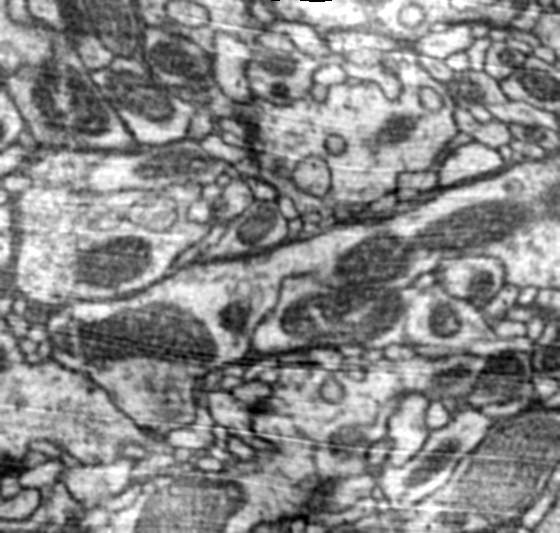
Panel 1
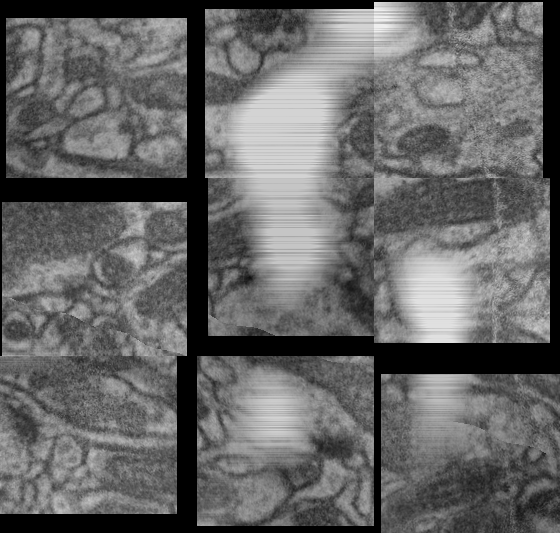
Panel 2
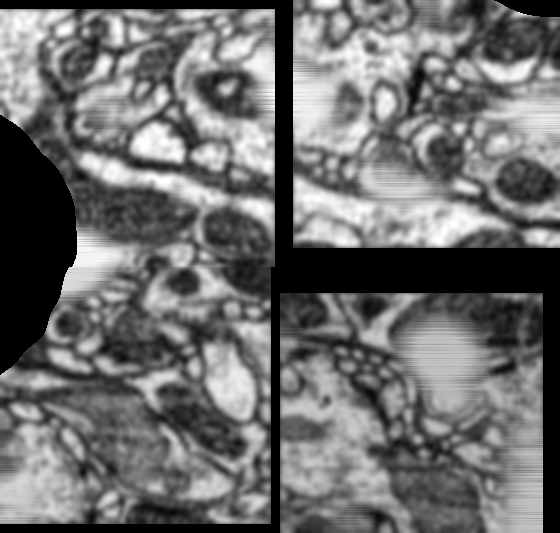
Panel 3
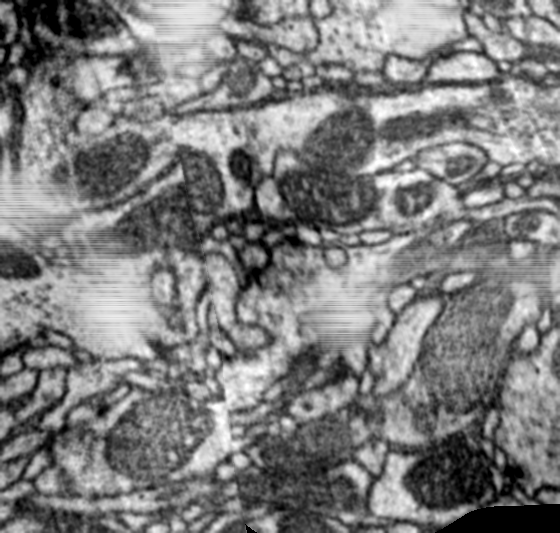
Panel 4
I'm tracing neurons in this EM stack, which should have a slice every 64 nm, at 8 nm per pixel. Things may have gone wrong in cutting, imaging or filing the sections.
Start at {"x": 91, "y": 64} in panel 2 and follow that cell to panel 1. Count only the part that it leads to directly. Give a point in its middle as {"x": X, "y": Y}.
{"x": 479, "y": 88}

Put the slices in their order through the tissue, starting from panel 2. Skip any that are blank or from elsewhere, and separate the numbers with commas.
2, 3, 1, 4

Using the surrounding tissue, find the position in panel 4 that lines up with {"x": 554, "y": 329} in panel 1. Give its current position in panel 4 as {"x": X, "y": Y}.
{"x": 535, "y": 195}

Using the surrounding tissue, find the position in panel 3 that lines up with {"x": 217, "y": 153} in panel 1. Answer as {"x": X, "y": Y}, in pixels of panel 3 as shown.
{"x": 447, "y": 93}

